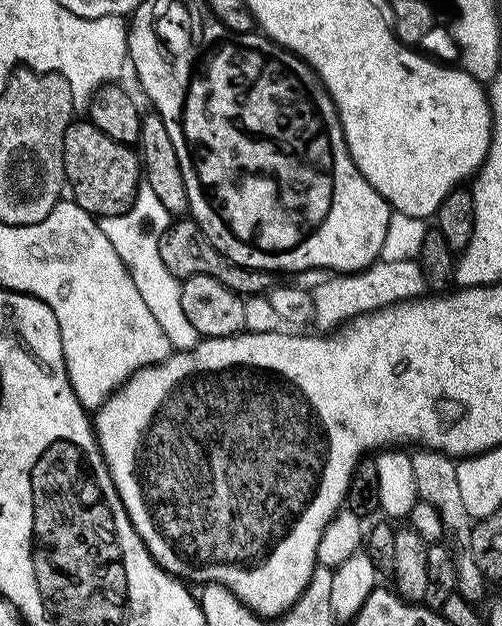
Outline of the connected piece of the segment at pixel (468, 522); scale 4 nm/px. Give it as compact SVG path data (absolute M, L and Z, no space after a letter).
M423 447L417 448L417 450L411 452L410 459L419 498L434 504L440 515L442 527L440 535L452 550L452 558L455 560L457 592L469 598L470 601L478 603L484 595L482 583L485 584L486 578L473 557L472 527L474 519L466 511L462 491L458 488L455 460L440 450Z

